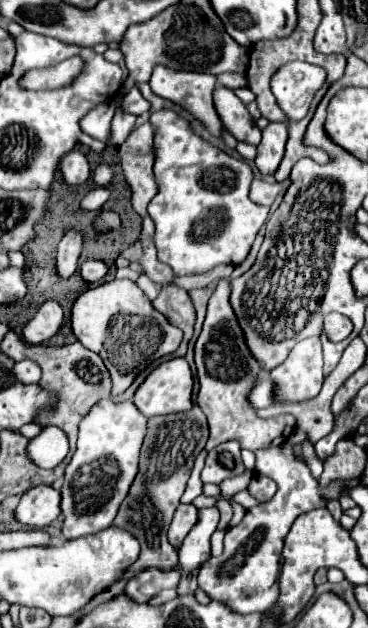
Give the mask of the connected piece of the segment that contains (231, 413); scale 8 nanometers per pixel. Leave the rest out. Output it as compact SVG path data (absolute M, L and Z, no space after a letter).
M220 280L214 294L208 300L206 320L194 346L194 362L198 370L196 376L200 384L196 404L204 410L210 424L210 438L206 442L206 450L212 450L220 442L226 442L228 438L238 438L242 448L256 452L258 448L278 446L280 442L284 442L294 430L296 420L294 416L288 414L276 418L260 418L250 408L246 396L256 384L260 366L244 344L244 334L236 322L228 296L230 296L230 280Z

